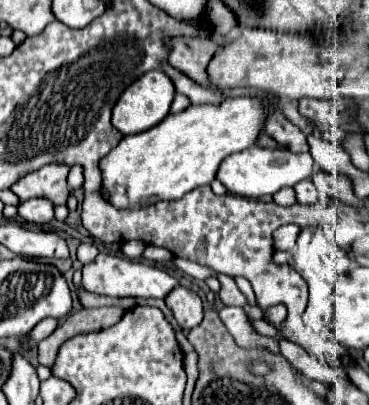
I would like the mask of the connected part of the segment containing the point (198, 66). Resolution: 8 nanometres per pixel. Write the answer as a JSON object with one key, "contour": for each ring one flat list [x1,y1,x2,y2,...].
{"contour":[[176,37,168,39,168,45,172,47,168,63,170,67,178,69,192,81,196,81,202,87,216,89,206,73,206,67,214,53,220,49,220,45,212,39,196,39,196,37]]}

